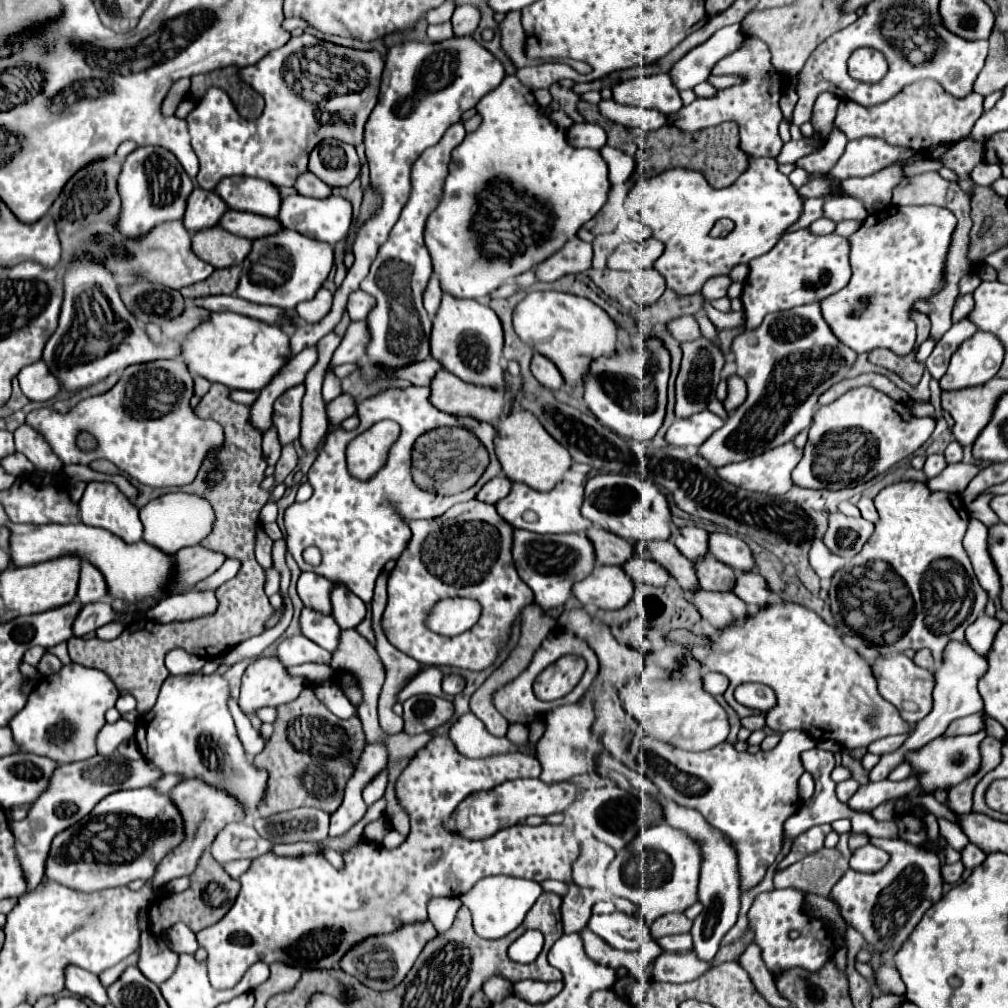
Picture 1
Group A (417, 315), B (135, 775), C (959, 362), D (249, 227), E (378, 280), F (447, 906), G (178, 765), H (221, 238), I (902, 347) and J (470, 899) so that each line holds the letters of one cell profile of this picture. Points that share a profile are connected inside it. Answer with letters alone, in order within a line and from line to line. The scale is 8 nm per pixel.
A E
B
C
D
F
G
H
I
J

